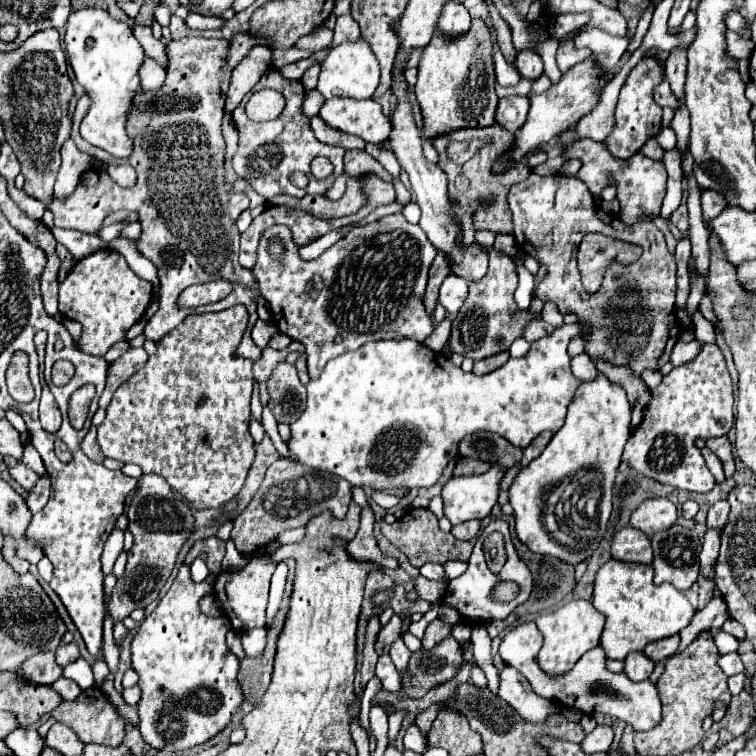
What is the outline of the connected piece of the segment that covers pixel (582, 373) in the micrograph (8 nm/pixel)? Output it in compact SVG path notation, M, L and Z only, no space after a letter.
M587 354L575 356L571 360L571 368L579 380L593 380L597 376L597 368L595 368L595 364L591 364L591 358Z

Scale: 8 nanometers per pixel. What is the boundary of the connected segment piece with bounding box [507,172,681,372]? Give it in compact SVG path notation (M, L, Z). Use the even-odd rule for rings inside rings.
M531 174L527 180L511 186L509 190L509 208L513 212L513 224L515 224L515 242L517 248L523 250L525 254L537 258L539 264L543 264L547 268L545 278L539 282L535 294L539 300L543 302L555 302L561 314L567 312L575 312L579 316L579 320L589 324L589 334L585 338L585 352L589 356L607 356L607 360L615 360L615 364L631 364L631 368L635 368L635 372L643 372L645 368L661 368L667 360L669 354L675 346L675 342L679 340L679 322L675 316L675 258L673 254L669 254L667 246L665 246L665 238L663 232L651 222L651 220L643 220L637 224L623 224L617 216L605 214L601 208L597 208L593 204L593 196L587 188L587 184L575 176L563 176L563 174L549 174L549 176L539 176L539 174ZM589 232L599 232L611 238L631 238L633 244L639 244L643 248L643 254L637 262L627 264L627 266L611 266L611 270L607 270L601 288L595 294L585 292L585 288L581 286L579 280L579 270L577 270L577 246L583 240L585 234ZM567 258L575 258L575 266L573 262ZM615 278L623 278L621 282L615 282ZM609 310L617 310L617 316L607 316Z

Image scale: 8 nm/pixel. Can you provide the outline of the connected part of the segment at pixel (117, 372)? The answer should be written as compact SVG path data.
M131 348L131 352L125 352L119 360L115 360L109 368L109 376L107 376L106 386L99 398L99 407L107 408L111 402L113 392L125 382L129 380L139 368L145 366L147 362L147 352L145 348Z

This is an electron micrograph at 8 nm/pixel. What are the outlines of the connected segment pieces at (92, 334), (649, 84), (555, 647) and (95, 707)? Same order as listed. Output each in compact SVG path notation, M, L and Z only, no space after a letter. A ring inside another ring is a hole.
M99 250L79 260L69 276L59 284L59 312L83 326L79 348L93 356L103 356L107 348L123 340L127 330L143 316L151 302L151 282L139 278L127 260L115 250Z
M645 56L627 76L621 92L619 92L619 102L615 108L615 130L609 134L605 140L607 148L611 150L613 156L617 158L629 158L641 150L647 138L657 136L661 130L661 108L653 100L653 90L665 80L665 68L657 58Z
M571 600L565 606L561 606L557 612L539 616L535 622L545 638L543 648L539 652L539 666L545 668L545 672L549 674L563 674L571 670L571 666L587 650L599 644L599 638L605 626L605 616L599 610L595 610L595 606L589 600Z
M89 688L85 690L77 700L63 700L55 712L51 712L51 716L69 726L81 742L95 742L95 744L105 744L105 746L119 746L123 742L123 736L125 736L125 722L123 718L117 714L115 706L111 704L111 700L99 690L99 688ZM97 738L103 738L103 740L97 740Z

